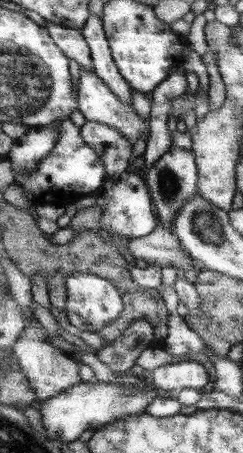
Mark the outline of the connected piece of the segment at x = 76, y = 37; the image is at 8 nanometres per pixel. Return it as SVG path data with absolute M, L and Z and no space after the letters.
M48 22L48 29L55 42L61 46L63 52L72 60L75 60L81 67L87 71L95 71L95 61L93 58L92 47L90 42L85 38L83 31L71 29L71 27L63 27L59 23Z

